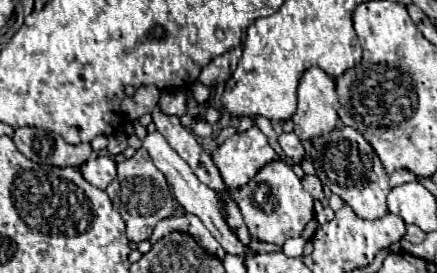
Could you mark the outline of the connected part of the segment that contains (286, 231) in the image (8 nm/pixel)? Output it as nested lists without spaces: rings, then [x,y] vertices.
[[[280,159],[266,163],[256,173],[254,179],[250,179],[242,187],[228,189],[228,193],[238,203],[252,241],[264,241],[264,243],[274,243],[274,245],[282,247],[286,239],[300,237],[304,227],[314,217],[312,195],[308,191],[304,191],[302,181],[296,177],[292,167]]]

